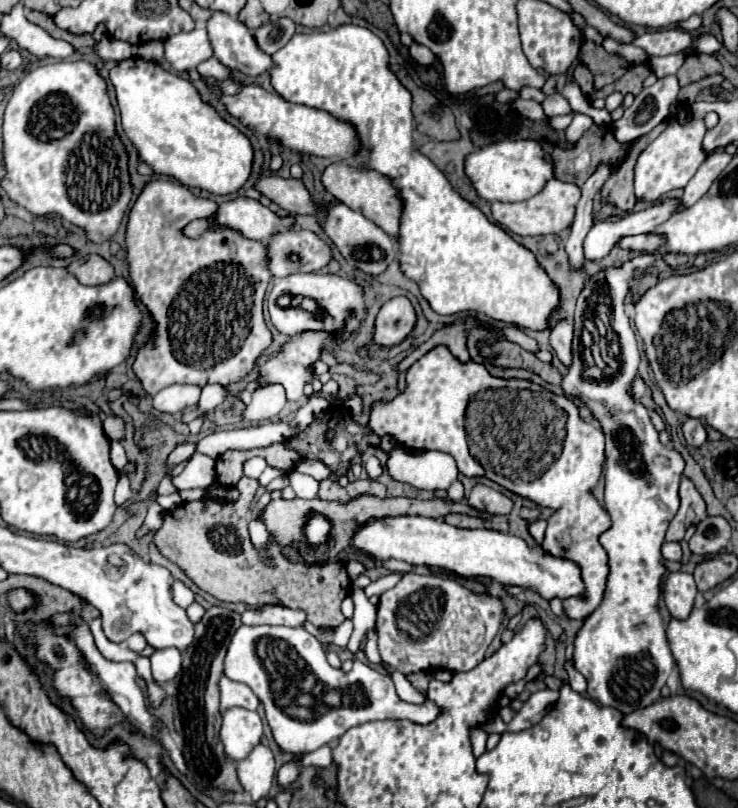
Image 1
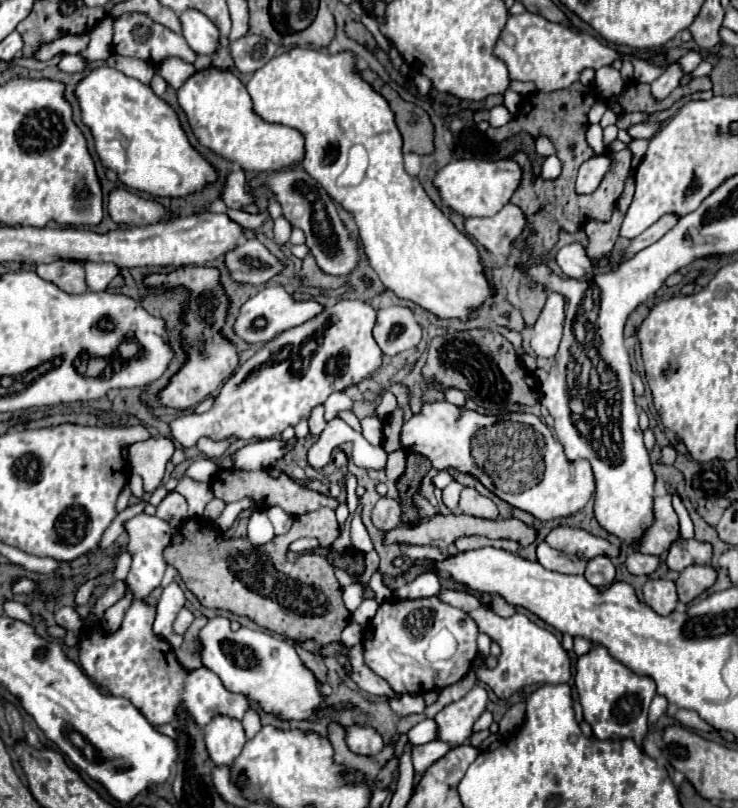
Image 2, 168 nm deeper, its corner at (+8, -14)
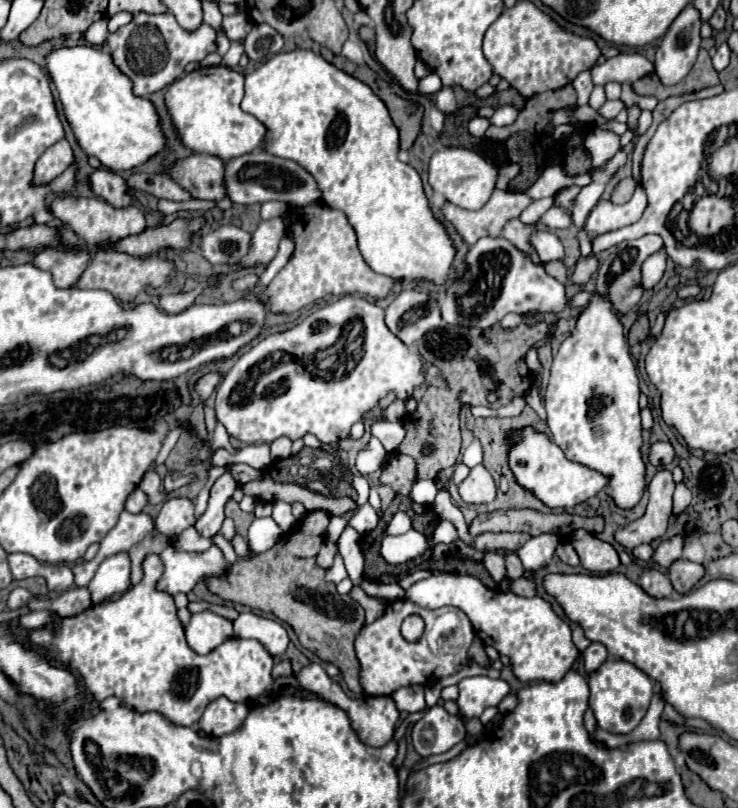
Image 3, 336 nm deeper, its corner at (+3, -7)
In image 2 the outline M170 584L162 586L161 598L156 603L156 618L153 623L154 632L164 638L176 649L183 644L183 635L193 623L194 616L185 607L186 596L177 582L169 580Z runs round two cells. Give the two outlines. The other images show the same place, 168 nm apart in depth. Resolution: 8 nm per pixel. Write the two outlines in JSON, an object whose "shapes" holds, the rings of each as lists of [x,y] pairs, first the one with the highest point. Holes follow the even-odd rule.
{"shapes":[[[[173,579],[169,581],[169,586],[167,584],[162,586],[161,598],[158,598],[158,603],[156,603],[156,618],[153,628],[154,632],[176,649],[183,644],[183,637],[173,632],[172,624],[179,610],[185,607],[186,596],[177,582]]],[[[184,607],[179,610],[175,620],[173,621],[172,628],[175,634],[182,636],[187,633],[187,629],[193,623],[194,616],[188,608]]]]}

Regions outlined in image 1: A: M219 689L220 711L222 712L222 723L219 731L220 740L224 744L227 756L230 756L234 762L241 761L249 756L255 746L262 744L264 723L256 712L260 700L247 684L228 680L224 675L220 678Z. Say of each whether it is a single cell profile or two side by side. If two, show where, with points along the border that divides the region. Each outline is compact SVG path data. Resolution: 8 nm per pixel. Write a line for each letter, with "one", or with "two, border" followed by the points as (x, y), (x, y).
A: two, border (255, 711), (246, 707), (233, 706), (222, 713)

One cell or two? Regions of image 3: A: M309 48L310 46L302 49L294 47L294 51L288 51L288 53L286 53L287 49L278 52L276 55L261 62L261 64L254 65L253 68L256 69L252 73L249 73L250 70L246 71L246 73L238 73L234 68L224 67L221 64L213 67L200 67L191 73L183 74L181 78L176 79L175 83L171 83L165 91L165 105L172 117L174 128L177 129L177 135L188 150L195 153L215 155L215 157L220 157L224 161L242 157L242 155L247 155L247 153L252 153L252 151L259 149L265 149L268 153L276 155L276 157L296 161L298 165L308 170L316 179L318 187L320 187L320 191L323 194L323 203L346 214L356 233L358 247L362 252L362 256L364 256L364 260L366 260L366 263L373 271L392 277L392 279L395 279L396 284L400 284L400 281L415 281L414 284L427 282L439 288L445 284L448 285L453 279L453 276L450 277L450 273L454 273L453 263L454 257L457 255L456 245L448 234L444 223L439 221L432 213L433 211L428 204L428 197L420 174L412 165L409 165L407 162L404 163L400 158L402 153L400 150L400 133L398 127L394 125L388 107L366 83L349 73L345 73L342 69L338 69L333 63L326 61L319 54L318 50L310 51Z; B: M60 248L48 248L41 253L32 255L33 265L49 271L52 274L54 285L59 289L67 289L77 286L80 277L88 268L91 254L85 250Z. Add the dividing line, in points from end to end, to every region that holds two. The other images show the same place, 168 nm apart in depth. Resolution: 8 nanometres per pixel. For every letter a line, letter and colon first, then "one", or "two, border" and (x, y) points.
A: two, border (245, 73), (240, 105), (267, 129), (265, 148)
B: one

